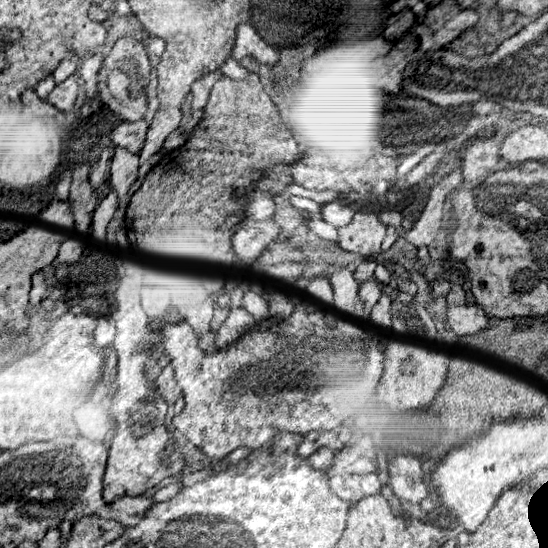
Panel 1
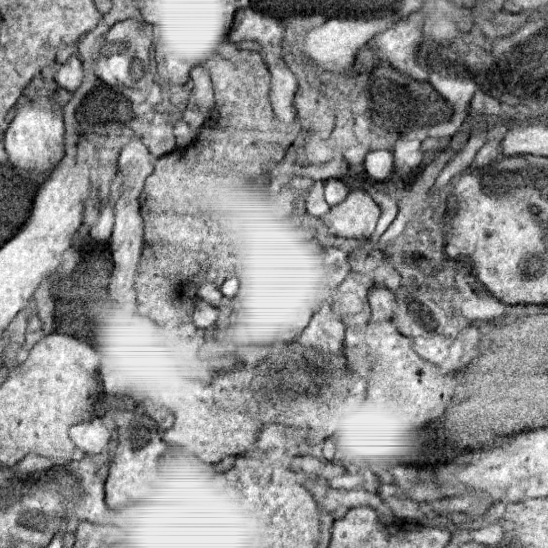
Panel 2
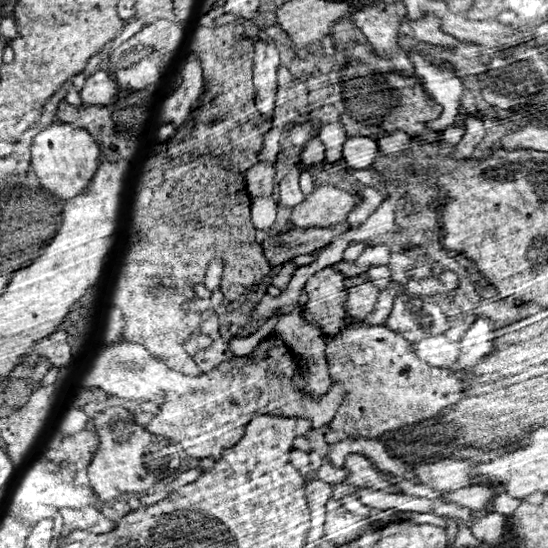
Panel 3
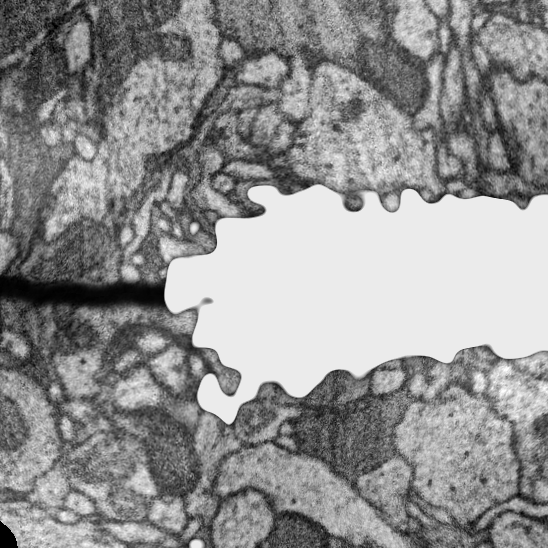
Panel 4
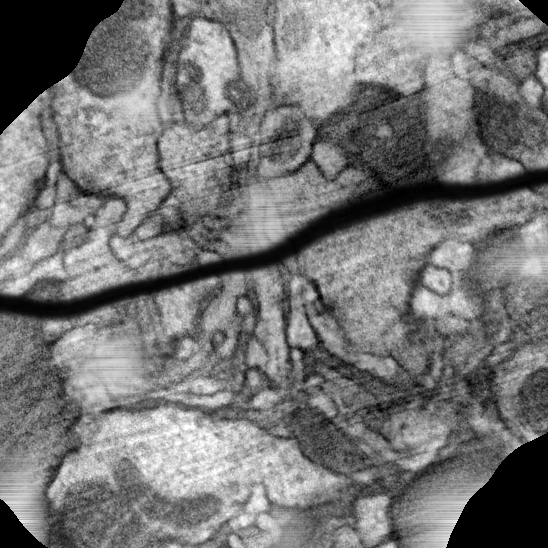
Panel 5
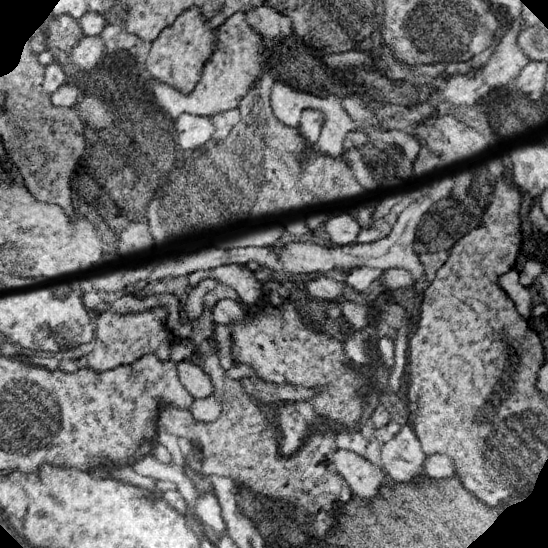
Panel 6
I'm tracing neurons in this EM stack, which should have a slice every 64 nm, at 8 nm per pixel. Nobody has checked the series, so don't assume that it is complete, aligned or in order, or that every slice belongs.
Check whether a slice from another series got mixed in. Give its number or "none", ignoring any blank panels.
none

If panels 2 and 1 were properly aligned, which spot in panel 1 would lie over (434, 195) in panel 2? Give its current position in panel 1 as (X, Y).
(431, 212)

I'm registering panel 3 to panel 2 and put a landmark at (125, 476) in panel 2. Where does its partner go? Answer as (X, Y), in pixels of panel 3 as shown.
(108, 466)

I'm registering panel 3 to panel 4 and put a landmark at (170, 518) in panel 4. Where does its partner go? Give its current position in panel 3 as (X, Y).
(102, 93)

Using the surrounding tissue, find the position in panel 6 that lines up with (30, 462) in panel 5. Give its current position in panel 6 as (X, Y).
(462, 519)

